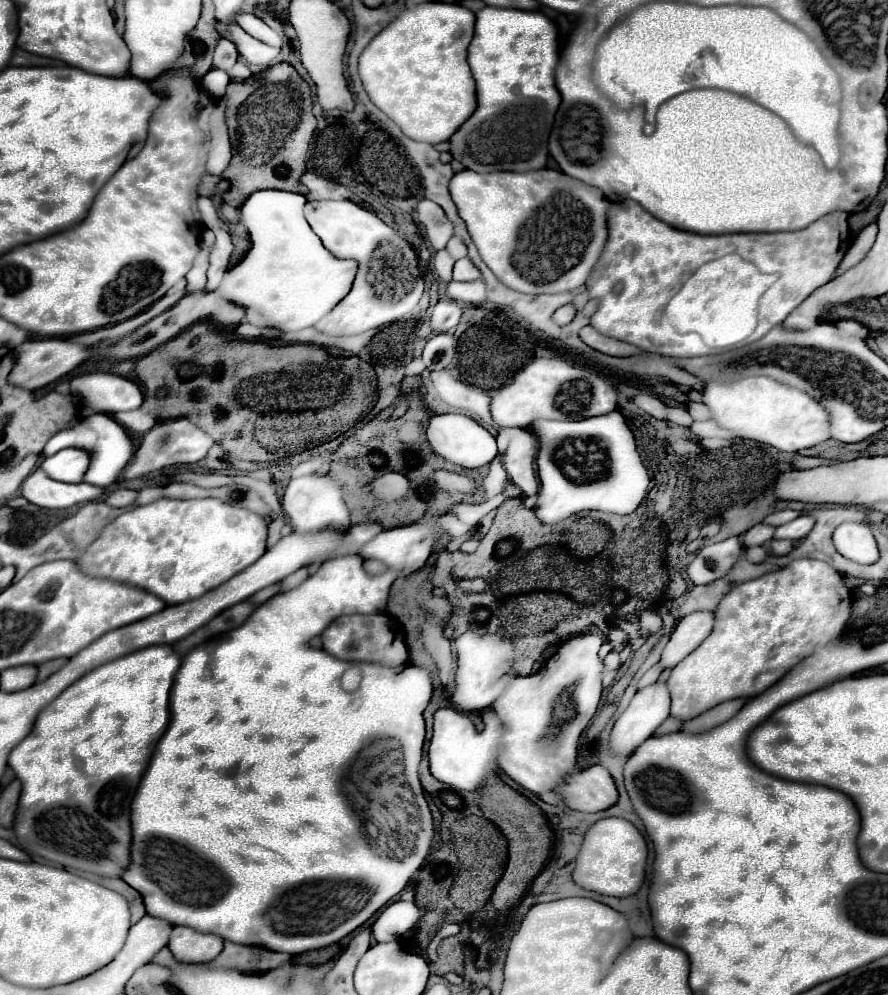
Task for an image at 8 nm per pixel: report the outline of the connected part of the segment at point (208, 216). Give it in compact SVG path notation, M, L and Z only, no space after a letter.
M193 194L193 210L195 212L197 212L197 204L199 204L199 210L201 210L203 218L205 218L207 228L221 226L221 220L217 216L217 210L215 210L215 206L213 206L213 202L209 198L199 198L199 202L197 202L197 194Z

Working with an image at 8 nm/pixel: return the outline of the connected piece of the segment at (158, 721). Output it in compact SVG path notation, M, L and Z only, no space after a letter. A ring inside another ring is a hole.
M167 644L137 650L81 676L39 712L33 730L9 754L9 766L21 782L21 798L13 826L19 846L37 856L63 864L61 858L57 858L55 848L37 842L33 836L33 820L45 818L61 806L79 808L83 814L99 820L101 826L111 834L113 842L117 842L117 830L113 830L117 822L113 822L113 818L121 818L125 826L131 826L129 804L151 754L169 724L169 690L179 664L181 658L175 656Z

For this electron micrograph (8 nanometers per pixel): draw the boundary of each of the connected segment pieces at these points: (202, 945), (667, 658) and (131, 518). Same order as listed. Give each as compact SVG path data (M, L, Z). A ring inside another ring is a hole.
M175 926L167 948L179 962L205 964L219 956L223 950L223 940L213 934L201 934L187 926Z
M693 612L693 614L685 616L677 624L671 640L667 642L659 664L663 668L677 666L685 656L689 656L705 640L705 636L711 632L711 628L713 628L711 612Z
M161 498L147 506L137 506L129 512L119 514L111 524L107 524L101 536L75 560L77 568L91 578L107 578L113 582L129 584L141 588L149 594L157 594L167 604L181 604L193 598L203 596L205 592L221 586L233 574L239 574L261 554L265 554L267 542L267 522L265 518L233 506L225 504L217 498L203 500L169 500Z

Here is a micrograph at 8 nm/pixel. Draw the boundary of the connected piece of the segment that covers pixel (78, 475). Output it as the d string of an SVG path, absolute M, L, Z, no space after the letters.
M65 448L49 458L43 458L41 468L53 480L73 484L83 482L83 474L89 468L89 454L79 448Z

